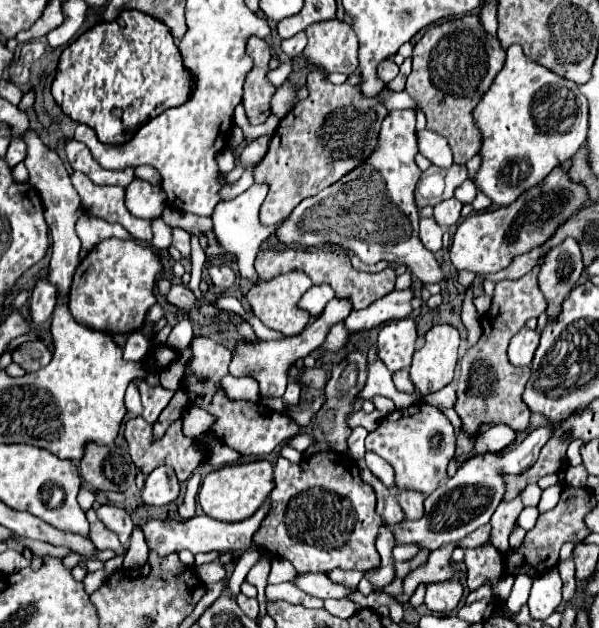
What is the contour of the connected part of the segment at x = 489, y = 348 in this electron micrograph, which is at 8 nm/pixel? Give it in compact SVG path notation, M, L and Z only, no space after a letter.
M537 269L521 277L519 281L501 281L495 285L493 305L489 313L481 319L483 335L475 347L471 347L459 361L459 371L455 377L457 383L457 405L455 411L463 421L463 429L469 435L481 435L493 425L505 423L523 431L529 423L529 409L523 401L525 383L531 377L529 367L513 367L507 361L507 345L511 337L533 317L539 317L545 311L547 303L537 285Z

